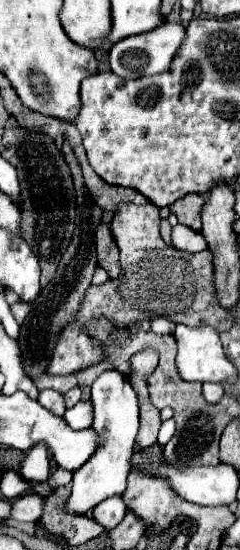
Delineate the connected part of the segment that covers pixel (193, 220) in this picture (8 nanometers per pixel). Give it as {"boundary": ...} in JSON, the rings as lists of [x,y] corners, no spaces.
{"boundary":[[[188,194],[184,196],[182,200],[174,202],[170,206],[170,212],[178,216],[180,224],[184,226],[190,226],[194,230],[202,230],[202,222],[200,222],[200,208],[204,204],[204,198],[200,194]]]}

